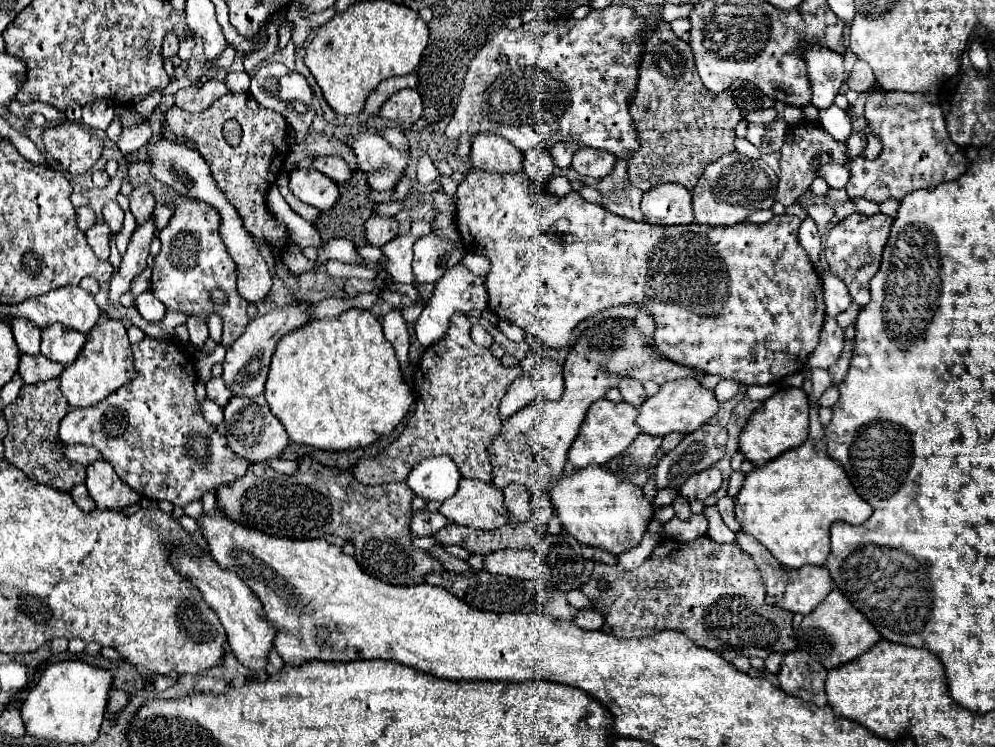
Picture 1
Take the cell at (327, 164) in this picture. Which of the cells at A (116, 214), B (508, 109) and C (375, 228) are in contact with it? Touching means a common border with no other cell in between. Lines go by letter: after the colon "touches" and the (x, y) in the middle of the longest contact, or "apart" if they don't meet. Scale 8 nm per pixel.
A: apart
B: apart
C: apart

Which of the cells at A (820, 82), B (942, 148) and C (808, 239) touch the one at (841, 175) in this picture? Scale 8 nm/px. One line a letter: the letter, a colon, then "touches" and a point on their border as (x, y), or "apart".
A: apart
B: touches (850, 175)
C: apart

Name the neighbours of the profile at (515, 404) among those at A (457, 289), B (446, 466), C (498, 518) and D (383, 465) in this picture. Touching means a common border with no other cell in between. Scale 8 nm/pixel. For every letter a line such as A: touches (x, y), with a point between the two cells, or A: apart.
A: apart
B: apart
C: apart
D: touches (501, 399)

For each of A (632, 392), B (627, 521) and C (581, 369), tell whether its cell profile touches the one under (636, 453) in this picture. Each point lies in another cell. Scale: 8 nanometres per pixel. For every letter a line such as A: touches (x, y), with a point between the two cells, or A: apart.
A: apart
B: touches (622, 479)
C: apart

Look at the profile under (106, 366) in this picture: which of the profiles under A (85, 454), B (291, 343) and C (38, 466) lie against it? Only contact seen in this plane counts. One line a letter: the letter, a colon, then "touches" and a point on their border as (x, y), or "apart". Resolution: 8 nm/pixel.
A: apart
B: apart
C: touches (63, 394)

